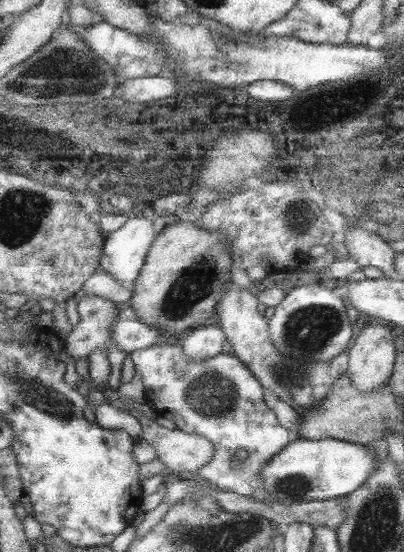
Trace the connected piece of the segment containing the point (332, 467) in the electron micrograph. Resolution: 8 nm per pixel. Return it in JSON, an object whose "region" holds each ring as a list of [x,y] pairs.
{"region":[[[294,439],[270,463],[265,463],[260,472],[262,487],[275,503],[292,504],[333,500],[354,493],[371,476],[378,462],[365,445],[343,440]]]}

